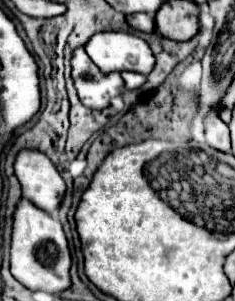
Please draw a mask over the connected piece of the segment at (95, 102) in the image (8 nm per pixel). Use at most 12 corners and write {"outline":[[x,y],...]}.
{"outline":[[85,48],[73,54],[83,106],[103,110],[121,94],[119,74],[101,74]]}

